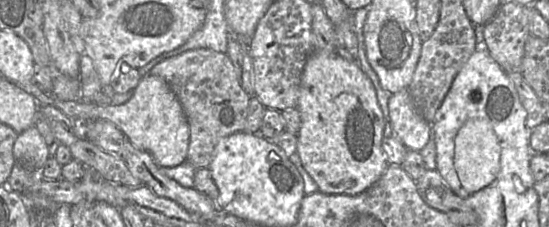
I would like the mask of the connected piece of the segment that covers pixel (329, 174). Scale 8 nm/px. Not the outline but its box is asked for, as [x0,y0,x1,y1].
[296,50,389,195]

